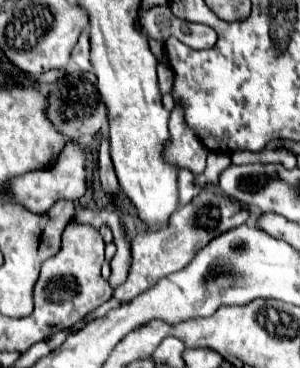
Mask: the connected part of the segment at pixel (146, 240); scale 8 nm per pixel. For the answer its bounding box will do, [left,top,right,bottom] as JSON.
[114,192,250,302]

